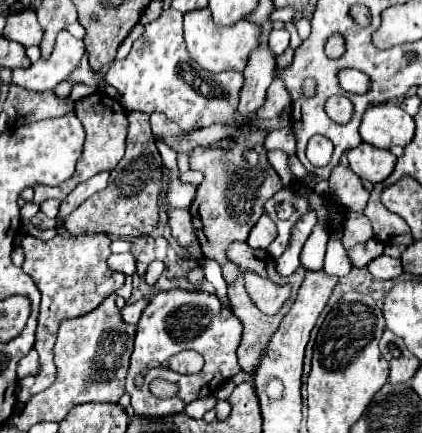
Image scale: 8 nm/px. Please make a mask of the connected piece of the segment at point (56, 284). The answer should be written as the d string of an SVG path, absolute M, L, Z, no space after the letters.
M22 232L20 248L24 250L24 272L34 280L42 294L40 316L36 328L36 344L34 348L40 354L40 368L36 374L30 374L18 382L18 400L28 402L34 394L48 388L56 376L56 368L52 364L52 346L56 342L56 332L62 320L76 318L92 312L108 294L116 292L124 286L122 272L110 272L106 260L110 256L112 240L106 234L86 234L86 236L54 236L52 240L40 240L32 234Z

